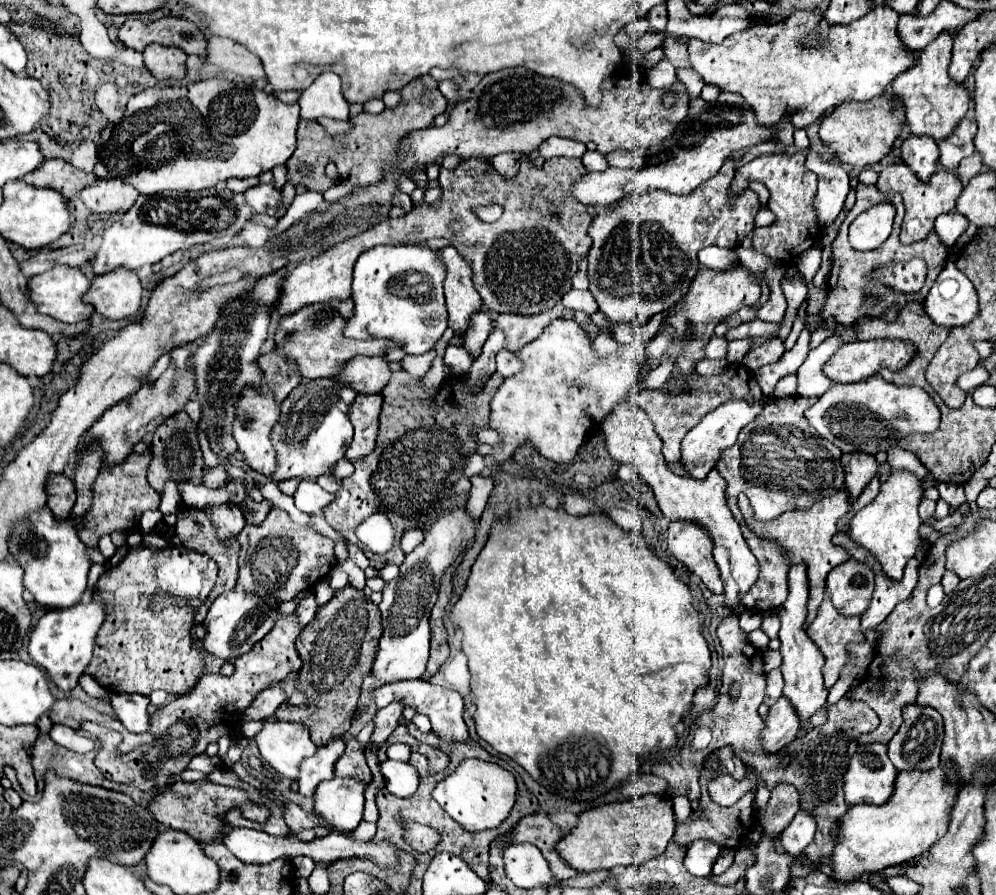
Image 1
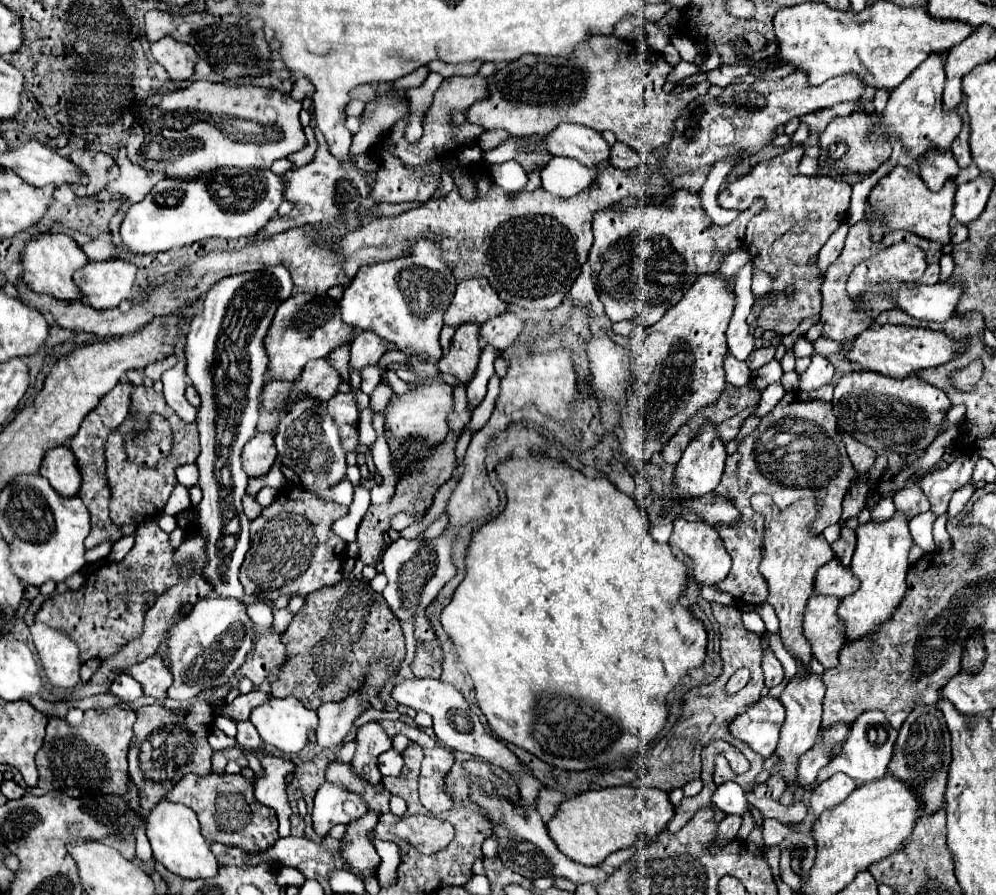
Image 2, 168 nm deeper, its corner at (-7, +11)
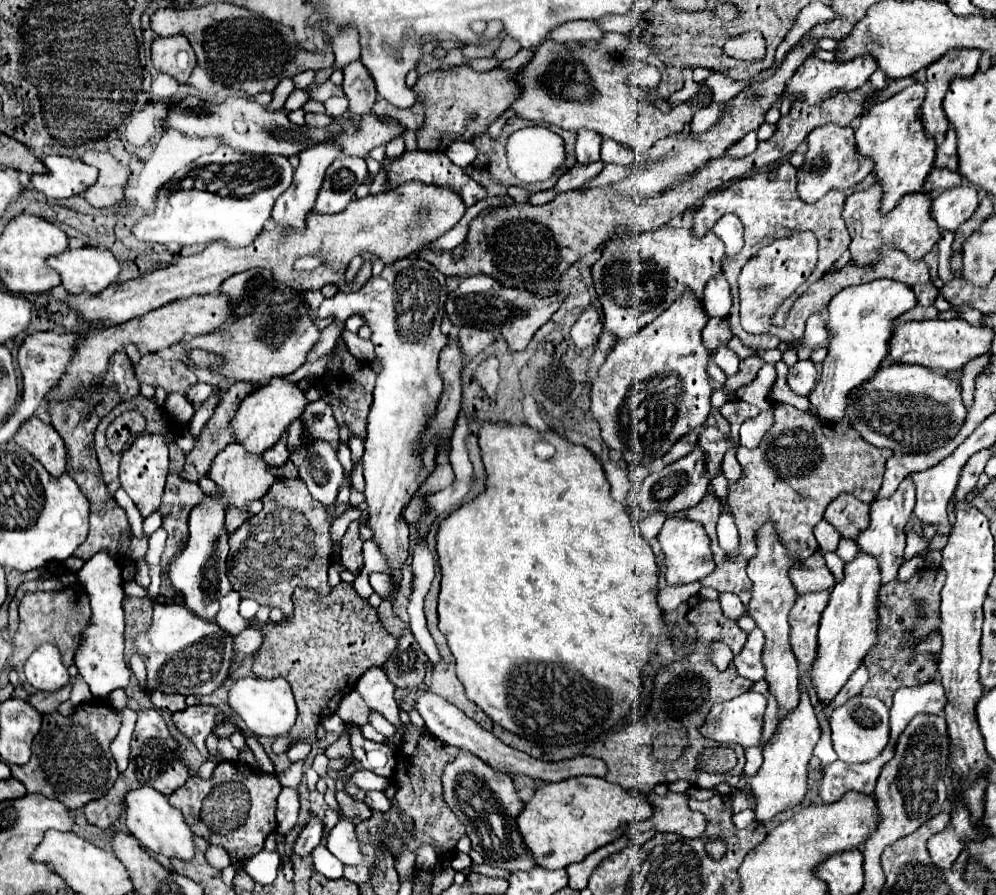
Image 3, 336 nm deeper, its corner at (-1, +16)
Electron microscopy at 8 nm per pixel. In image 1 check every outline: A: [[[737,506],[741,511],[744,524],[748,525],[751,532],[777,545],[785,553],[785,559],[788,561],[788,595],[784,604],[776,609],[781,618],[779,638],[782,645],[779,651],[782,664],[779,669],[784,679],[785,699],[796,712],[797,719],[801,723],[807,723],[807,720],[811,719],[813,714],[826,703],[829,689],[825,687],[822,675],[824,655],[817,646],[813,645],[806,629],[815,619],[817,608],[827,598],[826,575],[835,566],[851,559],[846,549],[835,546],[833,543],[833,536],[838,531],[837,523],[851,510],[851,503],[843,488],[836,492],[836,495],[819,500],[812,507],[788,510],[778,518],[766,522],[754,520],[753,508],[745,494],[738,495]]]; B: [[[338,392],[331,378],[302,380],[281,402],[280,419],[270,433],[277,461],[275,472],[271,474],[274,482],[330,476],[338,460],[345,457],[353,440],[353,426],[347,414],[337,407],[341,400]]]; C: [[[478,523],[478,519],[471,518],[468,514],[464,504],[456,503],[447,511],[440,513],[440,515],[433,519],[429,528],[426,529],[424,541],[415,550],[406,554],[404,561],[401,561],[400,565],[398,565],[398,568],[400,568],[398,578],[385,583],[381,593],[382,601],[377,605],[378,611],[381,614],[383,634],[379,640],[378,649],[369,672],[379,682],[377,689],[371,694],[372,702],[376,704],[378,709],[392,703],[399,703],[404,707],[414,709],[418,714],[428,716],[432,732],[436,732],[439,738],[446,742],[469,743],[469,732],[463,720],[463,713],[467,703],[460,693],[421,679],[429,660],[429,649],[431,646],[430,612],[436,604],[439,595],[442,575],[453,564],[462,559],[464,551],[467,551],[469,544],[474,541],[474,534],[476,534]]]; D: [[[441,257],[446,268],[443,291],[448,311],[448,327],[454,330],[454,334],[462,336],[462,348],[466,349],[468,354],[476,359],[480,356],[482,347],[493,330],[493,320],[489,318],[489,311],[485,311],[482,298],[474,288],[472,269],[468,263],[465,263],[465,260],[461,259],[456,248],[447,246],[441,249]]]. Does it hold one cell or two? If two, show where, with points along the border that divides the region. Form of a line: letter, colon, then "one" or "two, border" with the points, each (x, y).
A: two, border (789, 567), (802, 564), (805, 568), (808, 586), (807, 612), (803, 622), (805, 629)
B: one
C: two, border (420, 679), (406, 679), (379, 684)
D: two, border (484, 311), (476, 312), (469, 319), (467, 328), (462, 336)

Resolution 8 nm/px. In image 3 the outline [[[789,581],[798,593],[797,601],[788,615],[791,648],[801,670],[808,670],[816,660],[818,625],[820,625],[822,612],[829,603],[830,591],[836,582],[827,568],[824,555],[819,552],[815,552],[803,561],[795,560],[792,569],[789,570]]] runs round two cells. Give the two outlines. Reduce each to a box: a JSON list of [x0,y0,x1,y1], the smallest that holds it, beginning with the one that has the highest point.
[[789,552,836,595],[789,590,829,670]]

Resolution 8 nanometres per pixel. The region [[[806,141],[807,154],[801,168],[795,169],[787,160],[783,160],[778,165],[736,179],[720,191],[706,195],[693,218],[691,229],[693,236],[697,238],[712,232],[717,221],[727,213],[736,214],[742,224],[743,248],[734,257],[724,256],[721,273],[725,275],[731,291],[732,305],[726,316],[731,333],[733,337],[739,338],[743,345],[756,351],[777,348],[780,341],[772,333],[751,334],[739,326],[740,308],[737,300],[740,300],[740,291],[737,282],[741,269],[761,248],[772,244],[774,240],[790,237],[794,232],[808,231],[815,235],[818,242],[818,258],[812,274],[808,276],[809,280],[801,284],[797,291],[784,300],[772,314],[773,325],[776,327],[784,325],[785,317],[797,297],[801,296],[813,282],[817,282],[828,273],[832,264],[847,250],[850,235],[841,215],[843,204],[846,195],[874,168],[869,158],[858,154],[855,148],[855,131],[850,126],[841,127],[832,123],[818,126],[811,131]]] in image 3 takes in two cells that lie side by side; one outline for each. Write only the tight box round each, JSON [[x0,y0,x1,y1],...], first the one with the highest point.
[[797,124,874,203],[691,160,850,351]]

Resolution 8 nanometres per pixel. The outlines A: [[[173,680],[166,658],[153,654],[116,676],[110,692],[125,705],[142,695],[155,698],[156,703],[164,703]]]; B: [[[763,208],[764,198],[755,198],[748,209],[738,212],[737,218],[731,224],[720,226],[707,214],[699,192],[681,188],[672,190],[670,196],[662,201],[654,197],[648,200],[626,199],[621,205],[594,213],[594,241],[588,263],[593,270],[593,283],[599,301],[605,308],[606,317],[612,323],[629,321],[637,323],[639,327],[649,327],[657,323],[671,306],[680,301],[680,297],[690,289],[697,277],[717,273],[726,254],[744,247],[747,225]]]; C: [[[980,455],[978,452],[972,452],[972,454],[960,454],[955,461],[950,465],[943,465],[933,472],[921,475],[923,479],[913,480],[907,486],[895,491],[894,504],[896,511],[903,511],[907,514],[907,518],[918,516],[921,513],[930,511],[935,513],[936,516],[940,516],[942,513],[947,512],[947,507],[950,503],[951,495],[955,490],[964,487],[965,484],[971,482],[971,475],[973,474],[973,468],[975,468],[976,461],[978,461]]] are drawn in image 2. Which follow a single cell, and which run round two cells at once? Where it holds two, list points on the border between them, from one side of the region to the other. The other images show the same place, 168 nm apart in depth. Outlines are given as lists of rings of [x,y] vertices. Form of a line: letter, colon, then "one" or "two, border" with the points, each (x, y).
A: two, border (123, 672), (132, 676), (140, 684), (144, 694)
B: one
C: two, border (917, 480), (919, 488), (929, 503), (930, 510)

